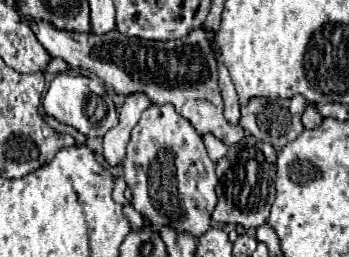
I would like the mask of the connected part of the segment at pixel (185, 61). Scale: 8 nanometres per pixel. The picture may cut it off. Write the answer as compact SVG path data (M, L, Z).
M24 17L38 41L52 57L64 59L70 67L86 69L110 85L116 93L144 93L154 105L172 103L176 111L188 119L200 135L212 133L226 145L236 145L246 133L240 125L228 125L222 115L222 95L218 87L218 63L214 55L214 33L202 27L174 41L146 41L124 37L118 31L106 35L60 31L46 21L34 23Z

